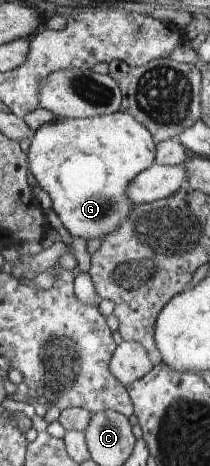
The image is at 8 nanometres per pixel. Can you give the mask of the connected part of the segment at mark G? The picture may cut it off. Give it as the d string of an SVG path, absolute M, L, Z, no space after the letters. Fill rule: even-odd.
M116 112L94 118L59 118L35 132L28 153L30 169L37 183L52 201L52 208L73 237L103 238L116 231L132 209L126 189L141 171L153 165L156 144L148 130L126 113Z

